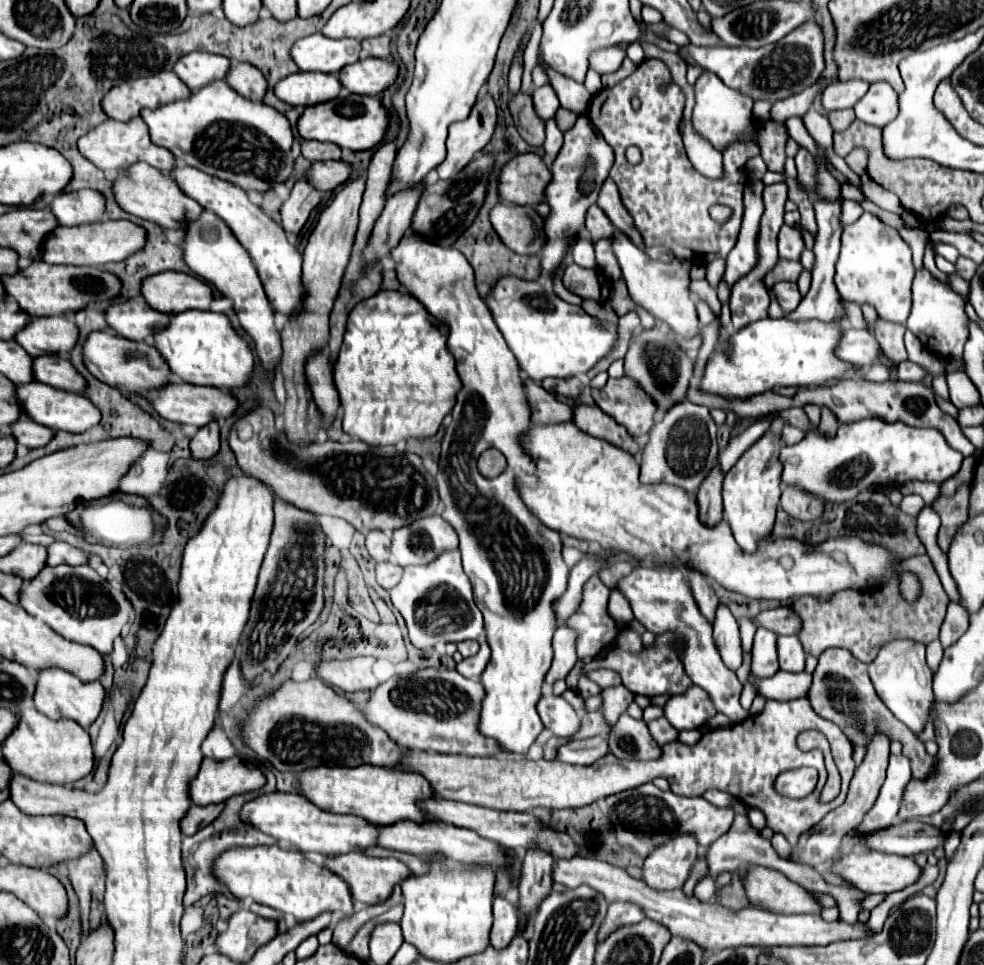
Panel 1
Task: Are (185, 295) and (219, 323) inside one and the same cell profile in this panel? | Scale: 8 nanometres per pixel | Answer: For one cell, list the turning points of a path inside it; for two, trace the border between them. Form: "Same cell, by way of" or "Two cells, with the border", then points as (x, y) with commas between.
Two cells, with the border (171, 315), (186, 312), (186, 310), (209, 310)

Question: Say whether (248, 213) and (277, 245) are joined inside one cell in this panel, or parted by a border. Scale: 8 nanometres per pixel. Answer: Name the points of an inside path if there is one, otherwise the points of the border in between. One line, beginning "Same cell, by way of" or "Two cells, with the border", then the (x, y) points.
Same cell, by way of (255, 235)

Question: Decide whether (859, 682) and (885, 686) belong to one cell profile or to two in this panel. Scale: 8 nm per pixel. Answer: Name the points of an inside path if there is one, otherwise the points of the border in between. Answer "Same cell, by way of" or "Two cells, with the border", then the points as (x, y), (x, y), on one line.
Two cells, with the border (869, 665), (869, 677), (876, 689), (878, 698), (900, 722), (903, 722), (903, 725), (906, 725), (915, 735), (919, 735)

